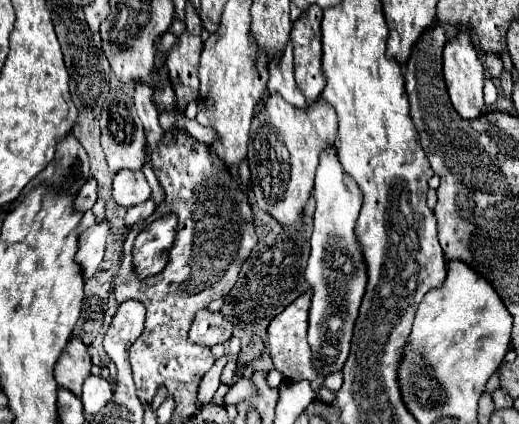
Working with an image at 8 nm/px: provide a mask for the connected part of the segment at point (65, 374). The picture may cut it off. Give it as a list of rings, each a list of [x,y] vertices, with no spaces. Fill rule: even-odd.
[[[79,337],[71,339],[65,347],[65,353],[61,353],[59,361],[55,363],[55,381],[59,387],[71,391],[73,395],[81,395],[83,381],[91,373],[91,357],[87,353],[87,347]]]

